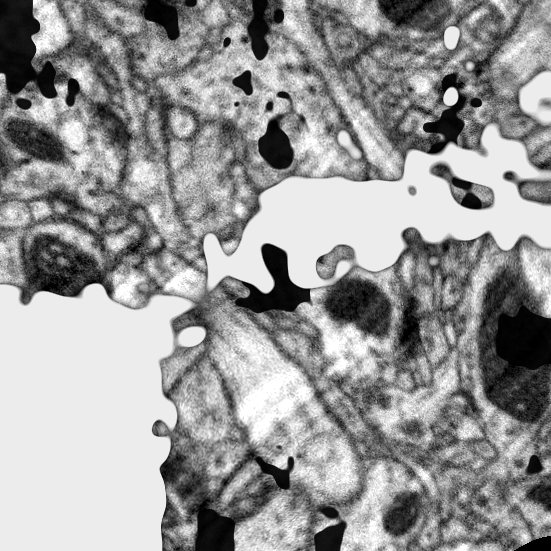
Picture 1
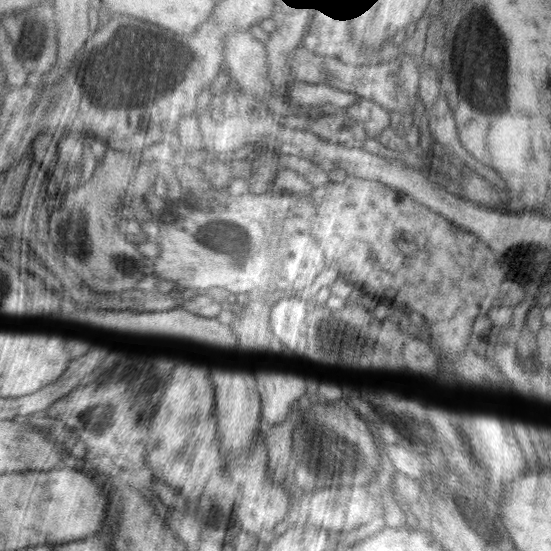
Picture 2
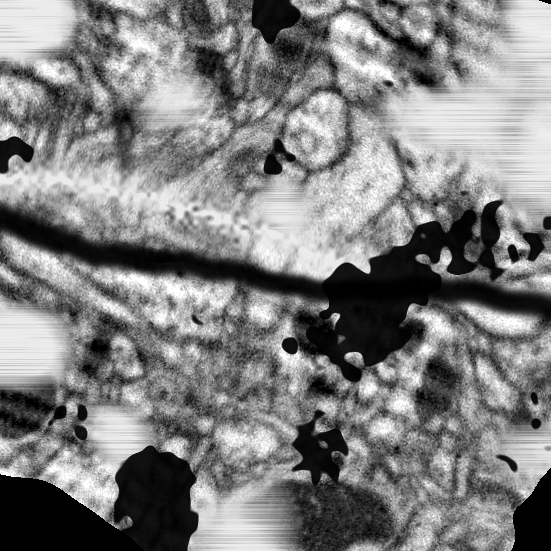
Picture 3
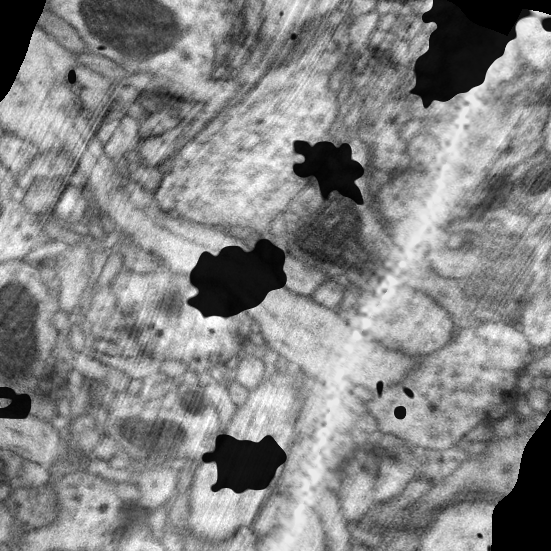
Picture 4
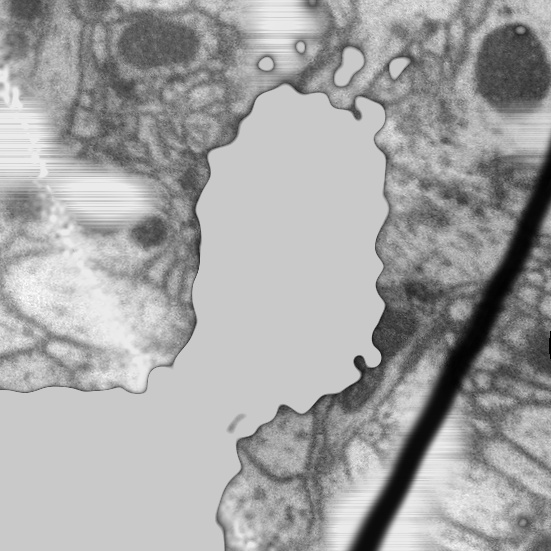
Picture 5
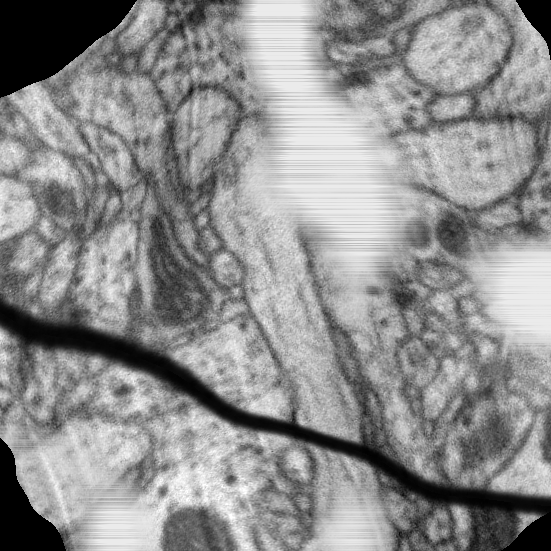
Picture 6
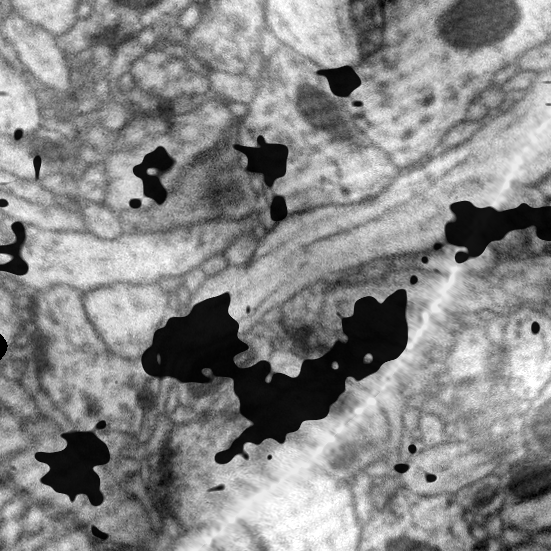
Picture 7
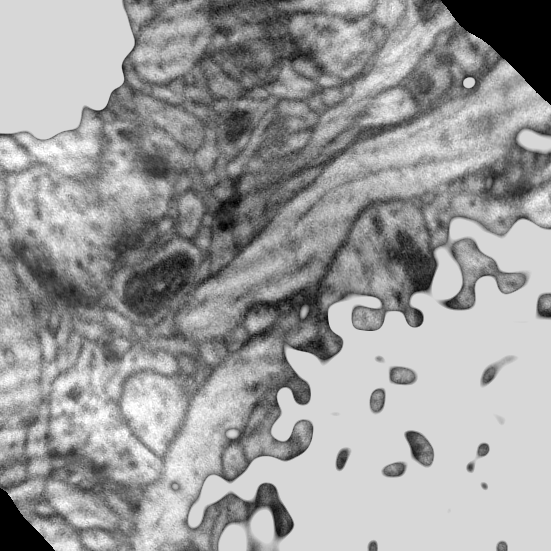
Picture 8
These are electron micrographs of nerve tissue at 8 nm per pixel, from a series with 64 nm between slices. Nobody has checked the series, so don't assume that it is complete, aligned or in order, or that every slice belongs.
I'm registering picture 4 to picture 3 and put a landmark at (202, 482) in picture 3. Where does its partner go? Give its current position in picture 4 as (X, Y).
(43, 235)

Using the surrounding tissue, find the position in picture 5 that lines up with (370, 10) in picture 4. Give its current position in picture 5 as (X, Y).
(542, 262)

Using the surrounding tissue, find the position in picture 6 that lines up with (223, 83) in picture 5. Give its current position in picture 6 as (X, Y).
(421, 430)

